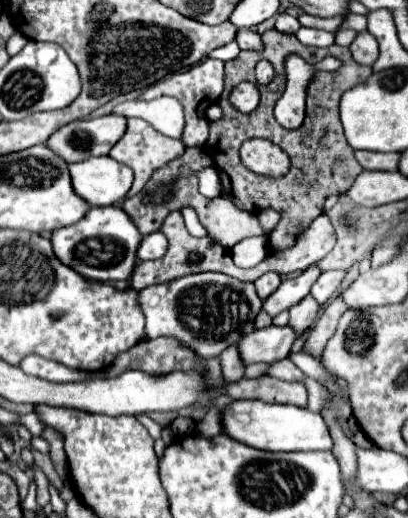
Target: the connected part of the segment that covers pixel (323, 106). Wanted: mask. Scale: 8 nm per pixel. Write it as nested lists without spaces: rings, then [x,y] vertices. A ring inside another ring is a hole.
[[[275,29],[263,33],[263,43],[265,43],[263,51],[241,51],[237,59],[225,63],[225,89],[219,99],[223,117],[217,121],[209,121],[209,139],[203,145],[203,149],[213,157],[215,169],[221,177],[221,197],[235,201],[235,205],[241,207],[243,211],[257,213],[259,209],[277,209],[281,213],[279,225],[269,235],[271,249],[281,251],[293,247],[297,237],[303,233],[301,227],[309,227],[309,223],[323,211],[323,201],[327,195],[347,193],[347,189],[351,187],[349,181],[351,179],[355,181],[355,177],[363,171],[353,157],[353,149],[345,141],[343,127],[339,121],[339,99],[347,89],[355,87],[357,83],[363,83],[371,75],[371,67],[363,67],[355,63],[349,47],[341,47],[341,45],[331,45],[327,49],[305,47],[297,43],[295,35],[285,35]],[[293,53],[301,55],[307,63],[319,63],[323,57],[333,55],[337,59],[343,59],[343,65],[337,71],[315,71],[315,77],[307,87],[307,119],[299,129],[289,131],[275,121],[273,105],[279,99],[279,95],[285,91],[285,59]],[[259,59],[271,61],[275,69],[275,79],[271,81],[271,85],[259,85],[261,87],[259,107],[253,113],[243,115],[229,105],[227,97],[229,91],[239,81],[255,77],[255,65]],[[251,137],[265,137],[269,141],[275,141],[275,145],[279,145],[285,153],[289,153],[291,167],[285,177],[263,179],[241,165],[237,151],[241,143]],[[339,159],[343,159],[343,167],[337,167]]]

